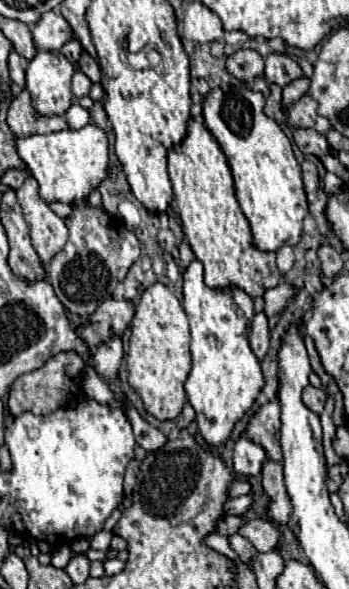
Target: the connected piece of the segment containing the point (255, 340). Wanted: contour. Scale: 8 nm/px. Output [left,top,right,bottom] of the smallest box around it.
[250,312,270,360]

